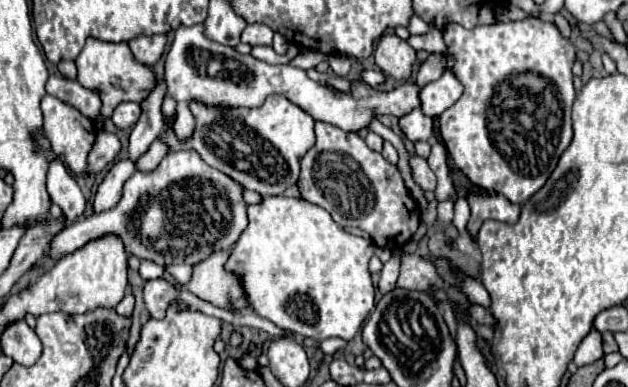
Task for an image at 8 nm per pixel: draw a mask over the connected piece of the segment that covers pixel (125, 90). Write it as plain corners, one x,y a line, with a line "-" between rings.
87,38
87,44
75,58
75,64
77,64
77,82
83,88
93,90
101,96
103,106
99,116
103,122
111,118
111,112
119,102
127,102
127,100
141,102
151,92
151,86
155,86
157,82
153,72
147,66
131,58
131,50
127,50
125,42
113,44
113,42
103,42
97,38

